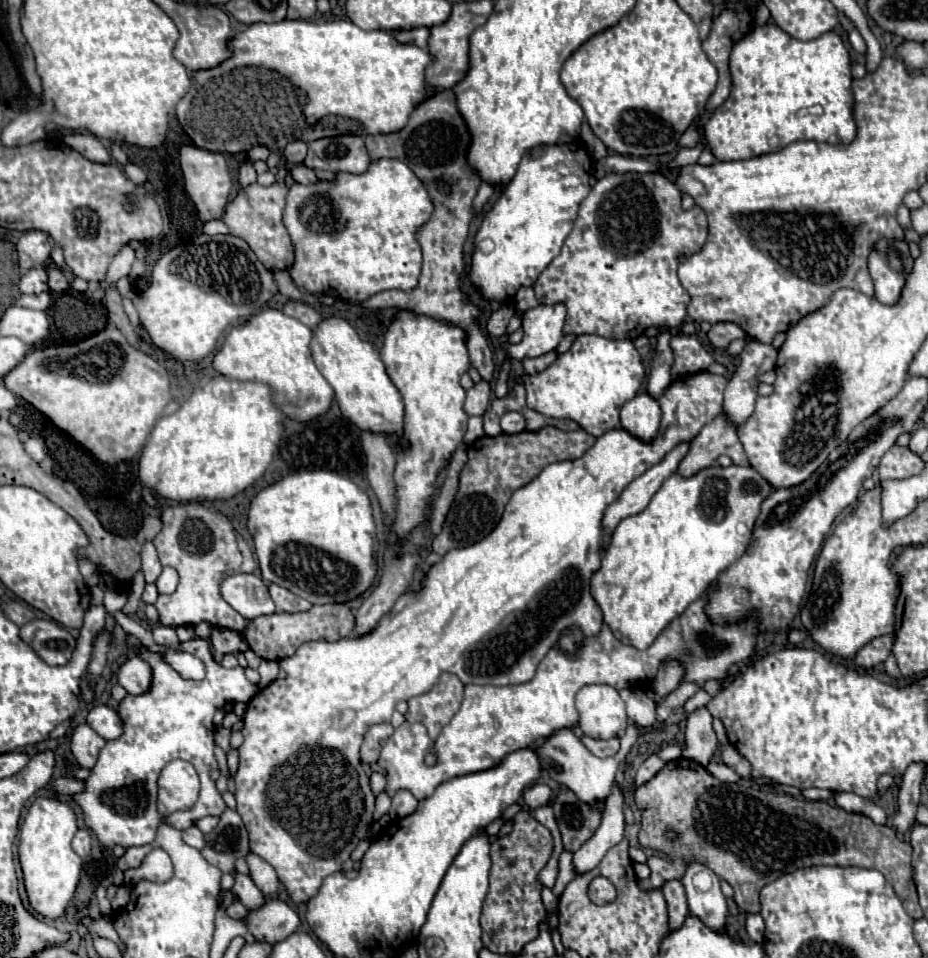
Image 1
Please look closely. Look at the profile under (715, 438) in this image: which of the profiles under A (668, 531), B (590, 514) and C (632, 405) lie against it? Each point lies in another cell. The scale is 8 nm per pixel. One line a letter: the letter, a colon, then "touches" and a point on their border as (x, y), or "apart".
A: touches (695, 472)
B: touches (707, 423)
C: apart

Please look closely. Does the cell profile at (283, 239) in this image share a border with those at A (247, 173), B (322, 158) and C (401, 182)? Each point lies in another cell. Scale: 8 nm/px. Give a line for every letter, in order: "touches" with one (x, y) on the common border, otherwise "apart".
A: touches (248, 185)
B: apart
C: touches (287, 231)

